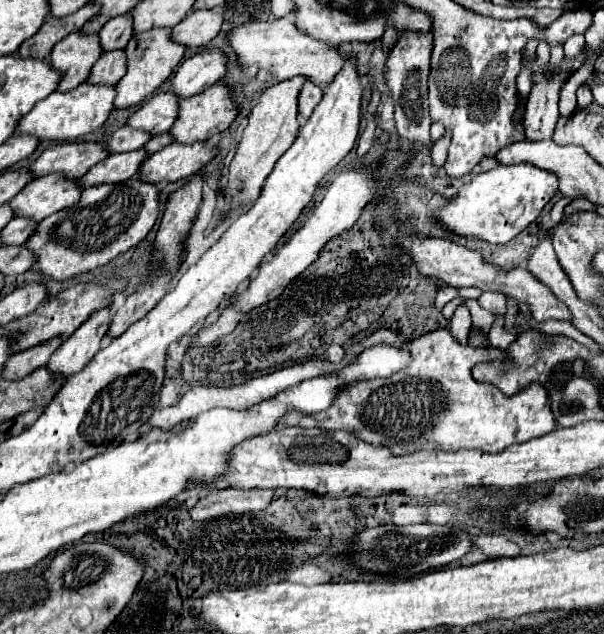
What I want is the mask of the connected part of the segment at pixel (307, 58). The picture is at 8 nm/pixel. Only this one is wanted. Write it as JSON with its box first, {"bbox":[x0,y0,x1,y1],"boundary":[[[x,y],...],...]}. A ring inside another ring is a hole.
{"bbox":[230,17,346,85],"boundary":[[[290,17],[274,19],[266,23],[240,25],[230,33],[230,45],[236,51],[242,67],[250,67],[258,63],[260,69],[272,71],[280,81],[302,75],[316,85],[328,85],[346,61],[346,57],[340,55],[334,45],[302,33]]]}

